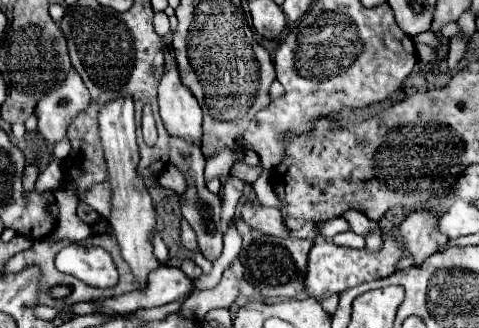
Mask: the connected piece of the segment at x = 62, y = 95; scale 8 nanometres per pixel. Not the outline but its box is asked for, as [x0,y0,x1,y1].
[37,69,91,143]

